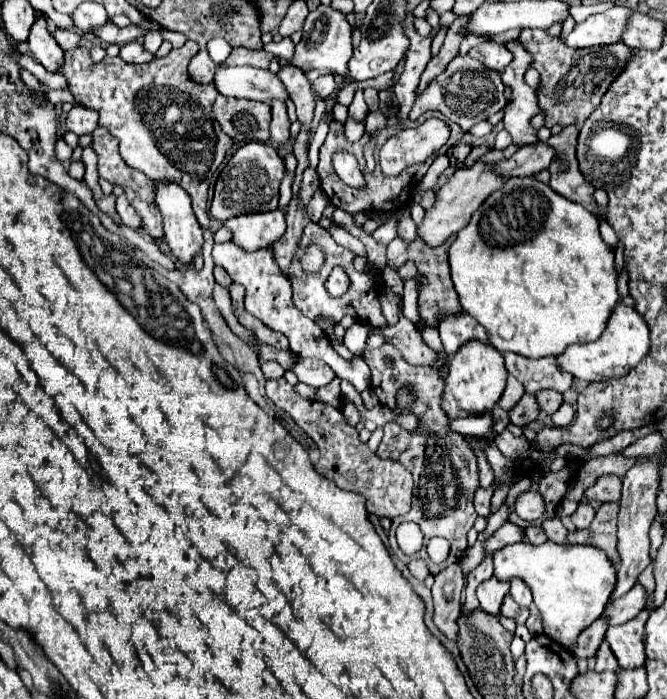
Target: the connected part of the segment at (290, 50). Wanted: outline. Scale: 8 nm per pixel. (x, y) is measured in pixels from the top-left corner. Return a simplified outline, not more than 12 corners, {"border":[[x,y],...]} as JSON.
{"border":[[290,37],[264,44],[263,50],[290,61],[295,44]]}

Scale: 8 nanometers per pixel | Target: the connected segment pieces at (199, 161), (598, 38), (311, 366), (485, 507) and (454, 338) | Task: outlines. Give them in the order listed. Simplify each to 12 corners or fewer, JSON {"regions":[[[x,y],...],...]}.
{"regions":[[[197,43],[131,65],[65,53],[59,73],[123,161],[181,185],[209,229],[209,179],[233,147]],[[611,7],[577,23],[573,49],[617,43],[631,13]],[[299,359],[293,371],[309,387],[335,377],[319,359]],[[497,485],[475,493],[475,509],[481,517],[491,515],[491,497]],[[465,313],[439,327],[449,355],[469,341],[487,343],[485,329]]]}

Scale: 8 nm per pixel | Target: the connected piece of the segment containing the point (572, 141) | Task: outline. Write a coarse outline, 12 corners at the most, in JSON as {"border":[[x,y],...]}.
{"border":[[579,125],[551,135],[555,157],[547,167],[549,187],[583,205],[597,219],[605,207],[579,171],[575,153]]}

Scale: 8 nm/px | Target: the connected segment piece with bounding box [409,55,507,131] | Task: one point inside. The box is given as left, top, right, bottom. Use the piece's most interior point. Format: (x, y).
(467, 92)

